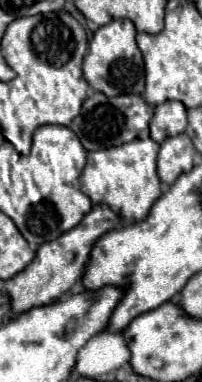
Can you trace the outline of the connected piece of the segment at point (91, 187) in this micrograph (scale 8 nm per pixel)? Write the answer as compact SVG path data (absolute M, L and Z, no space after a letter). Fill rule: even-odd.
M136 139L112 149L100 149L88 153L86 167L80 175L82 191L92 199L92 203L108 203L114 213L122 217L124 223L142 221L152 203L162 195L160 179L156 173L156 157L160 145L148 139Z

